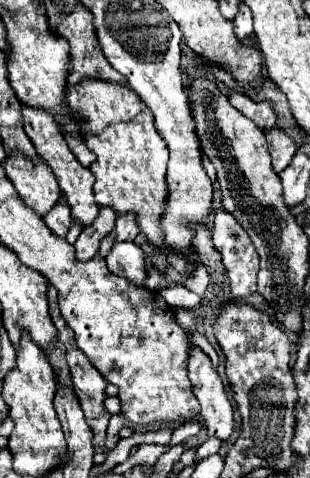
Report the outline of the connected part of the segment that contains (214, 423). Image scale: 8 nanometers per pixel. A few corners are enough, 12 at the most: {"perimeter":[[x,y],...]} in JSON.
{"perimeter":[[199,347],[187,371],[207,435],[227,440],[233,409],[221,377]]}

